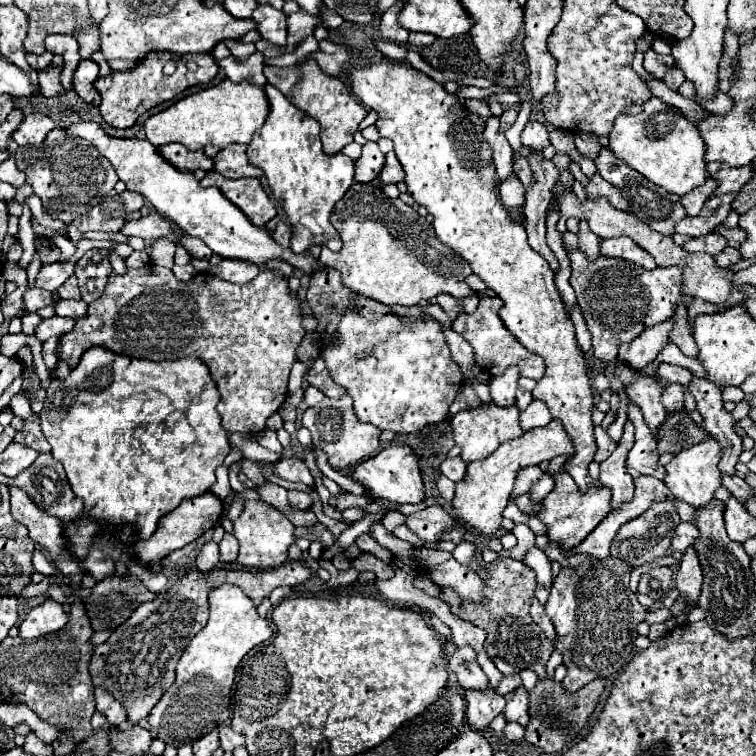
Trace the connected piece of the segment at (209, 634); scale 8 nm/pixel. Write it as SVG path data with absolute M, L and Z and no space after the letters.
M232 584L218 586L210 594L208 624L190 640L176 666L176 682L152 708L148 722L152 730L170 746L192 744L210 730L222 726L230 716L230 688L242 658L264 640L272 638L266 618L260 618L252 600Z

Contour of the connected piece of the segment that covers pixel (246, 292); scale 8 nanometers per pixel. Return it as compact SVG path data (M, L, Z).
M148 264L138 270L128 270L124 276L116 272L110 274L104 294L88 306L88 314L84 318L76 320L72 334L60 340L58 356L76 366L86 350L102 346L114 354L152 362L180 360L186 356L200 358L208 366L220 392L218 414L222 416L222 428L228 432L258 434L264 430L268 416L280 410L286 400L288 374L304 334L300 300L290 296L286 278L272 270L262 270L246 284L234 284L212 274L196 274L194 280L182 282L170 268Z

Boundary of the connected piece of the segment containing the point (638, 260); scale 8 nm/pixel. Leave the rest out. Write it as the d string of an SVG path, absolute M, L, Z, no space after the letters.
M608 238L600 242L600 252L606 258L622 258L634 264L642 264L646 270L654 270L656 262L652 256L648 256L648 252L640 250L640 246L636 246L630 238Z

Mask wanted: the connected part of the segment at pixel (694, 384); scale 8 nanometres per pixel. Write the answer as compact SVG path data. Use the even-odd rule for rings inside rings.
M692 374L692 382L688 384L688 392L694 396L698 404L698 412L704 416L704 430L710 432L722 446L722 460L720 460L720 470L734 474L738 456L742 452L742 440L734 432L734 420L728 412L722 408L722 396L720 388L712 386L712 382L698 378Z

